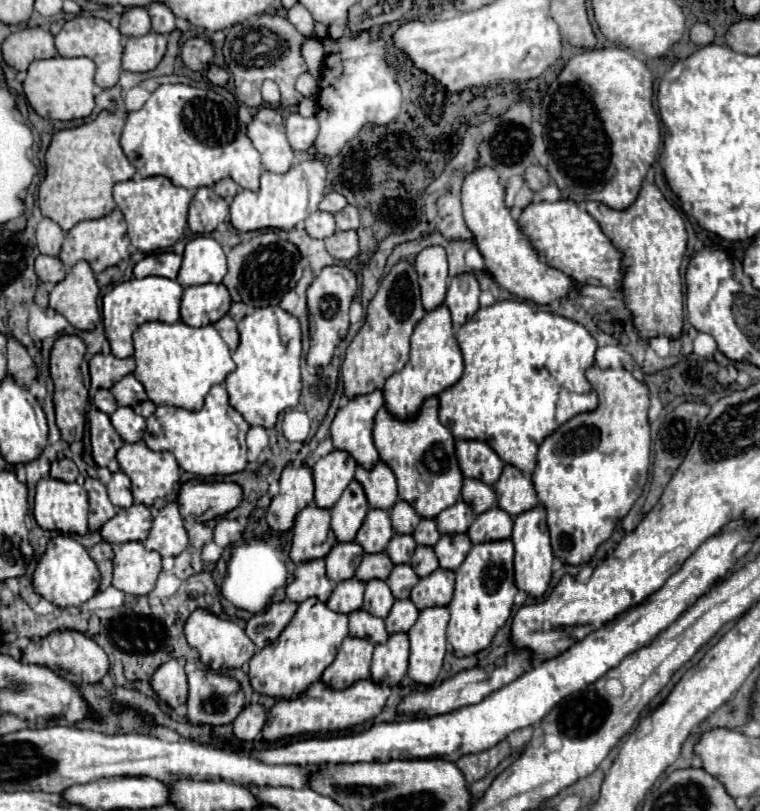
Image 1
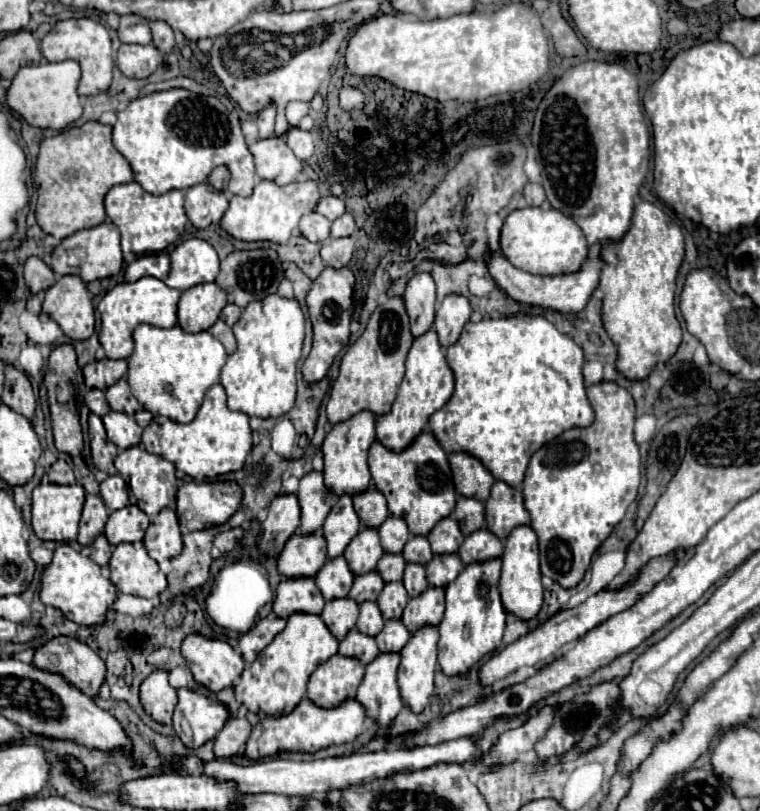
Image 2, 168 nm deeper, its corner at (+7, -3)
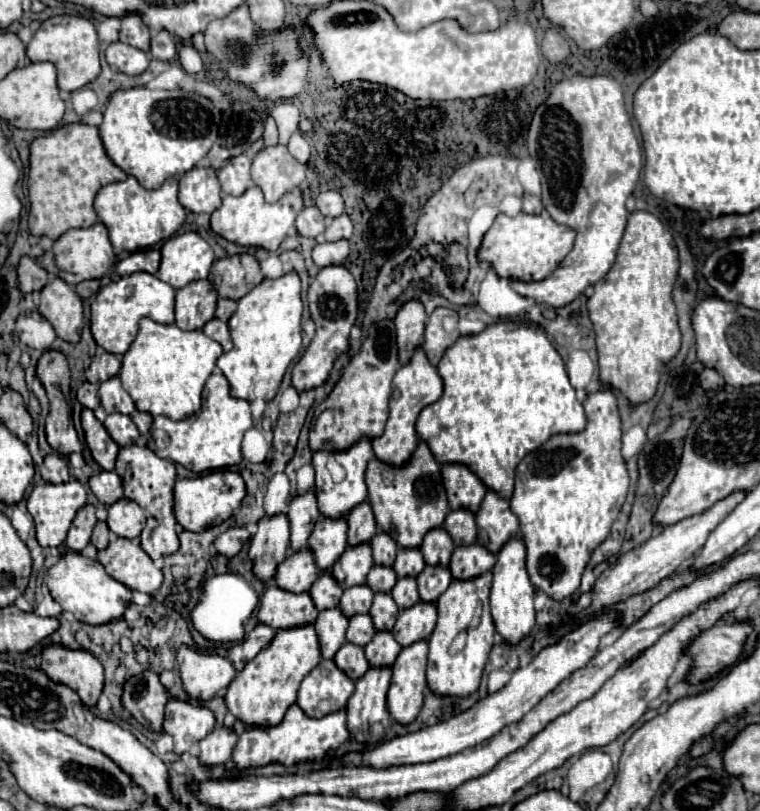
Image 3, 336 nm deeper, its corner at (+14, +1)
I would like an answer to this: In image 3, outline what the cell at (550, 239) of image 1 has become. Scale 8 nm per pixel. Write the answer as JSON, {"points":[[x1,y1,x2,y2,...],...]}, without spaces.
{"points":[[499,213,491,229,485,233,483,245,479,249,479,261,487,261,495,267,499,277,511,277,521,281,541,281,551,275,561,259,573,249,575,231,571,227,555,223,547,213,529,215,519,213,515,217]]}

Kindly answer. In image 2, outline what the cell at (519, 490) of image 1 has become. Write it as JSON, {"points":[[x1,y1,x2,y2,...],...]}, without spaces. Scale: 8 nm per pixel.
{"points":[[496,481,486,501,488,531,492,531,504,543,514,527,528,525,528,523,530,523,530,515,524,509,522,489]]}

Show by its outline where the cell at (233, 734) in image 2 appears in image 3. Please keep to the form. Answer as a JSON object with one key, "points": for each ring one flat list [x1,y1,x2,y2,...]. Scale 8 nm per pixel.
{"points":[[215,727,201,743,201,753,199,753,199,759,201,763,205,765,223,765,231,759,231,753,233,753,233,747,237,745,237,733,229,727]]}

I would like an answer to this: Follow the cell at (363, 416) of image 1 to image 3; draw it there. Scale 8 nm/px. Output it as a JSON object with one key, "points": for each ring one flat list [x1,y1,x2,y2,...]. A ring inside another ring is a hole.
{"points":[[361,437,355,445,343,449,343,451,315,451,313,453,313,467,315,467,315,489,317,489,317,501,319,509,325,517,341,517,347,515,355,505,363,503,367,499,367,485,365,485,365,467,367,461,373,457,373,447,369,437],[335,457,335,461,345,469,345,479,335,483,327,471,327,459]]}

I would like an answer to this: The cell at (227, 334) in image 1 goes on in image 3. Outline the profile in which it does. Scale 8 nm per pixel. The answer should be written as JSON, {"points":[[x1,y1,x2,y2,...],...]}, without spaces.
{"points":[[211,319,209,323,205,323,203,333,205,333,207,337,215,339,215,341,223,347,223,351,229,351,229,349,233,347,233,341,231,341,231,337,229,337,227,323,223,323,223,321,219,321,219,319]]}

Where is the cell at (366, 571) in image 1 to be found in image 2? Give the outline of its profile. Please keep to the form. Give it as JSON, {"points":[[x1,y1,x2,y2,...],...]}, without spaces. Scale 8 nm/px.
{"points":[[370,571,366,575,360,575,354,579,354,585,350,589,350,599,354,599,358,605,364,601,376,601,380,591,384,587,382,577,376,571]]}

